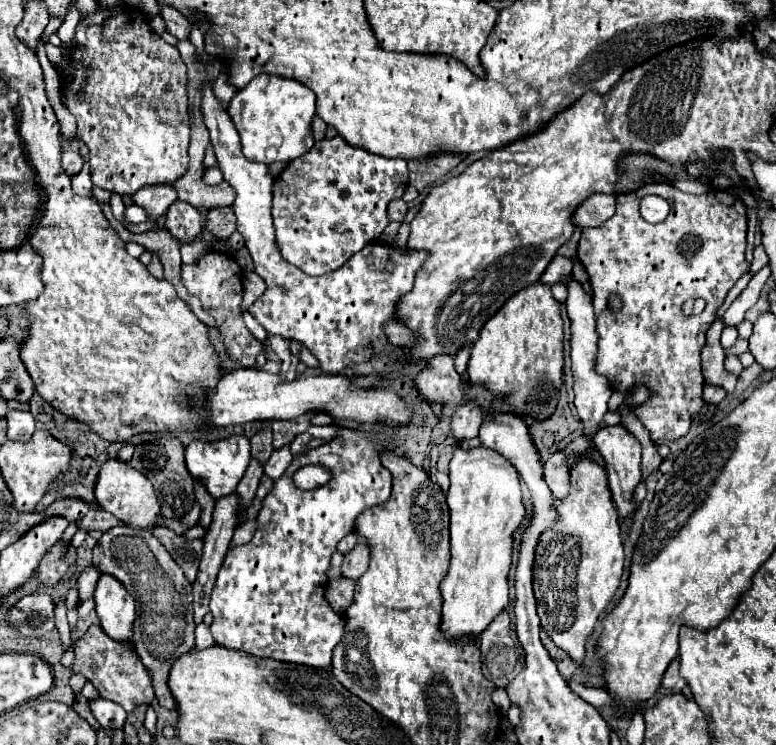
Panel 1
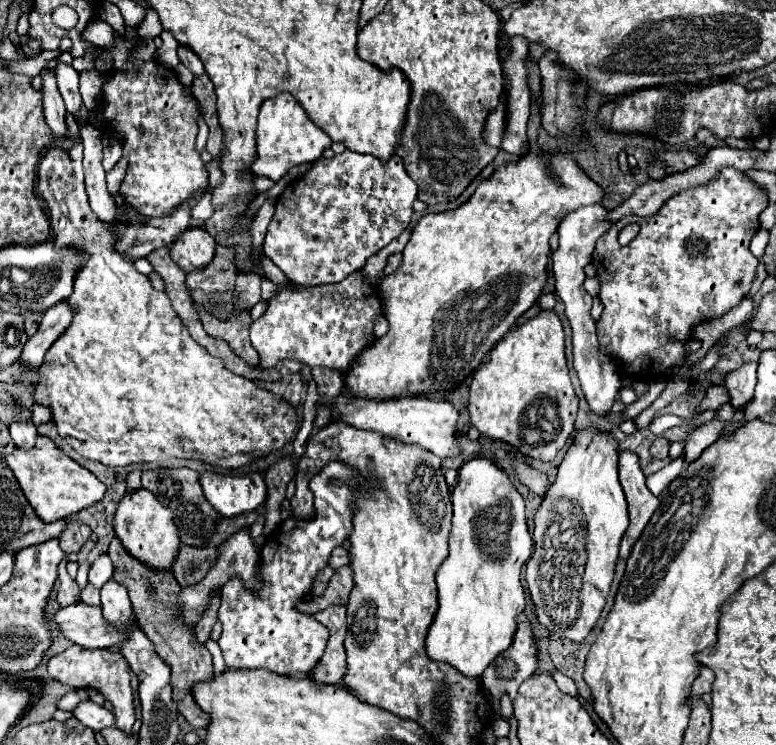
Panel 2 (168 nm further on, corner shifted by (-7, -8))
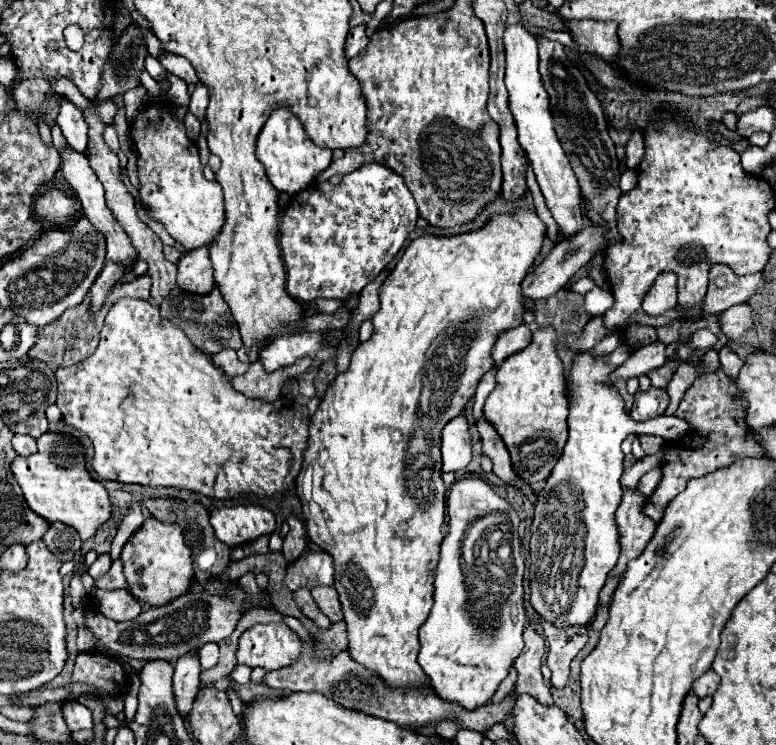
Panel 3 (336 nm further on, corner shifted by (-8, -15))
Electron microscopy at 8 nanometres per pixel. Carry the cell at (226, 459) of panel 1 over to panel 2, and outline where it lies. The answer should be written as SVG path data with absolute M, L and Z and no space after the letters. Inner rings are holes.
M204 471L200 485L210 505L224 517L254 511L266 499L266 483L260 473L222 475Z

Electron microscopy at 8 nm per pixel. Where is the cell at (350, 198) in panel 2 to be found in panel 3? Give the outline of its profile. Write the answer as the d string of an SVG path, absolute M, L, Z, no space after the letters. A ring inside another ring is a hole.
M365 164L339 184L313 184L291 198L279 226L287 292L305 304L319 298L347 302L395 258L417 218L417 204L403 178L381 164Z

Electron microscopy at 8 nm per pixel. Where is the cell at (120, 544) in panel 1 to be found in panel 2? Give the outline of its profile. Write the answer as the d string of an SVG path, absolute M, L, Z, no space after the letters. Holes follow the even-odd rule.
M118 537L112 539L108 555L114 563L114 581L118 581L120 585L124 585L128 589L140 629L150 637L150 641L156 647L156 653L172 669L172 695L174 695L174 703L178 705L178 713L192 727L204 729L208 725L208 715L196 705L190 689L196 681L206 681L214 675L212 657L210 657L208 649L200 641L196 641L194 625L186 625L180 619L180 613L178 613L180 605L174 601L178 601L182 587L176 583L176 577L170 569L150 569L146 563L132 557L124 549L124 545L118 541Z

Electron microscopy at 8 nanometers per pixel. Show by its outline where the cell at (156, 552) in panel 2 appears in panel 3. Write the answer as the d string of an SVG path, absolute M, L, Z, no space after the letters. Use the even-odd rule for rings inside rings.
M149 516L143 526L129 538L121 552L123 572L129 584L129 592L145 608L165 606L179 596L187 594L193 584L193 558L191 550L183 540L183 532L177 526L161 524L157 518Z

